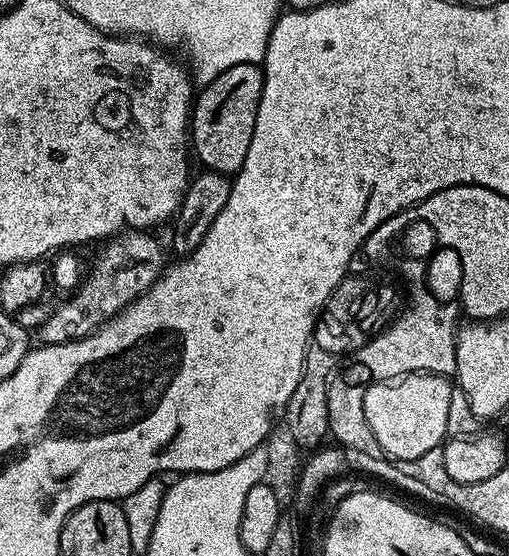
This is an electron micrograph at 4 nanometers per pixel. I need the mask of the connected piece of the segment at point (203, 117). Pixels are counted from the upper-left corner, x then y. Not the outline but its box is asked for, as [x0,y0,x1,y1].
[191,62,264,176]

